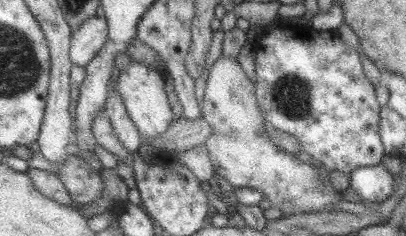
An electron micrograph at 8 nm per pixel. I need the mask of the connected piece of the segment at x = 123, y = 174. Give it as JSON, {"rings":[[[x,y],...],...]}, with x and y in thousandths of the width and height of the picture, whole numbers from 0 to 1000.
{"rings":[[[291,686],[278,712],[251,708],[241,733],[251,767],[249,835],[192,873],[195,907],[212,928],[266,894],[273,856],[286,869],[308,856],[313,805],[333,797],[325,708],[315,691]]]}

